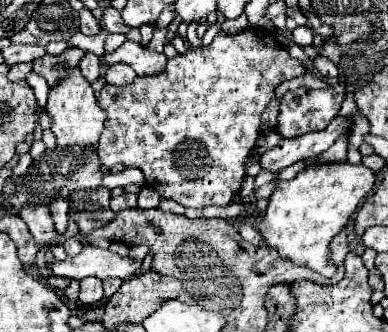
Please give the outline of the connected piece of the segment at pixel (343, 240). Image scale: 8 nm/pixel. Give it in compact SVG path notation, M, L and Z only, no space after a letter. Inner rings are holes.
M344 229L330 243L330 263L336 267L336 273L332 278L327 279L327 282L336 284L338 279L342 279L342 275L344 275L344 257L346 257L348 251L350 251L348 249L348 229Z

